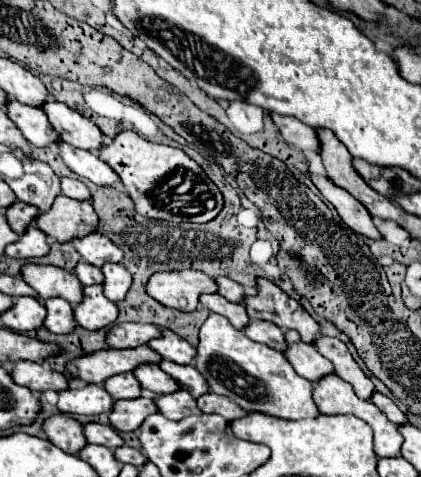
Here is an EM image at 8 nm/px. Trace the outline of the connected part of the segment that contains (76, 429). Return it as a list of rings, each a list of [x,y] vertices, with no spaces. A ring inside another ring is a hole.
[[[65,414],[51,416],[45,422],[43,430],[45,430],[47,440],[51,440],[57,448],[69,454],[77,454],[87,444],[85,434],[83,434],[83,424],[79,424],[75,418],[65,416]]]

